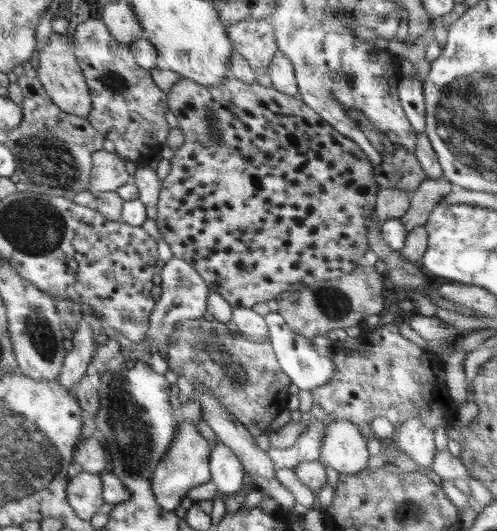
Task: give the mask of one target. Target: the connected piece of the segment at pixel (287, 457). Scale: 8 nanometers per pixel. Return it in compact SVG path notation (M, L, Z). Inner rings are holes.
M321 421L308 423L308 427L289 448L271 447L266 453L277 468L293 468L305 461L319 460L326 424Z

